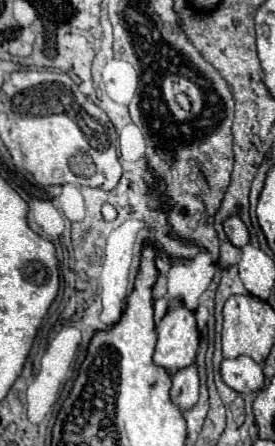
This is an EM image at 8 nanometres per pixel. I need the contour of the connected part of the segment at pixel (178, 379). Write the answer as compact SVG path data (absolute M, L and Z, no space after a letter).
M187 366L173 376L171 400L181 410L189 410L197 404L197 398L199 398L199 376L195 366Z

